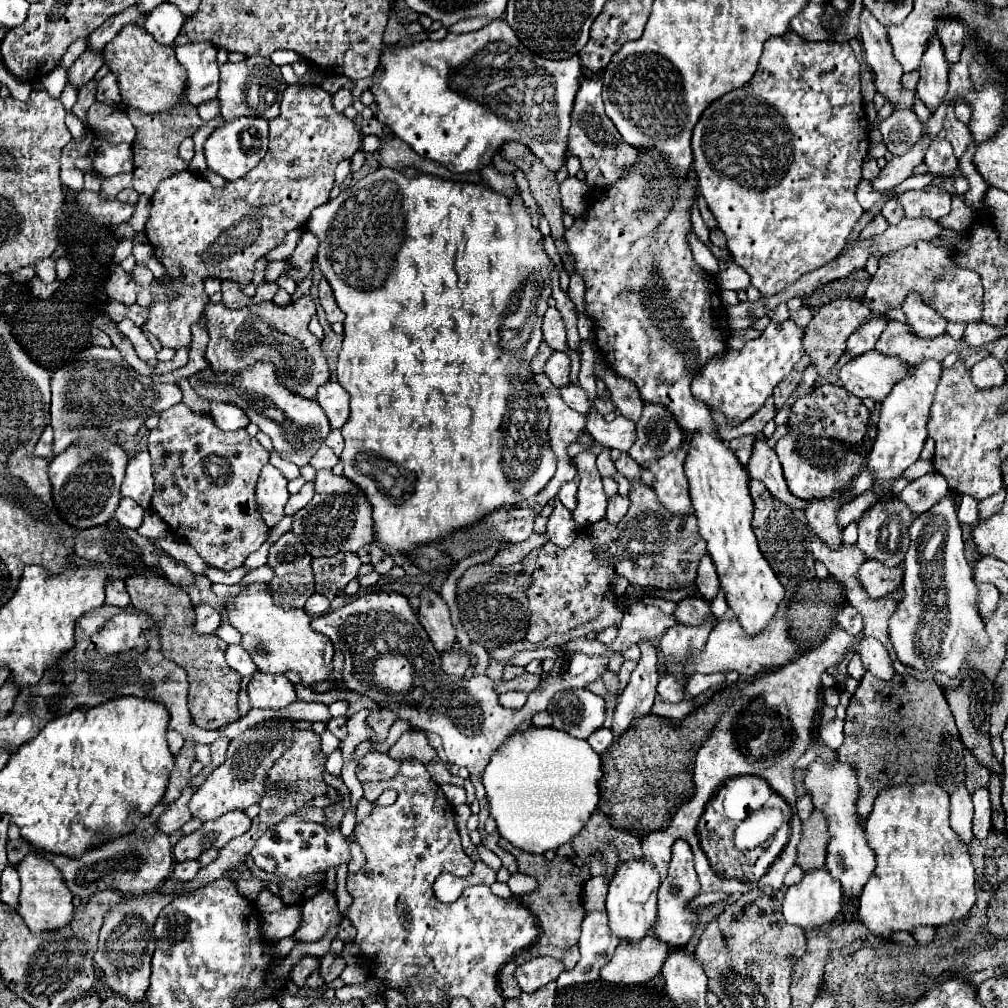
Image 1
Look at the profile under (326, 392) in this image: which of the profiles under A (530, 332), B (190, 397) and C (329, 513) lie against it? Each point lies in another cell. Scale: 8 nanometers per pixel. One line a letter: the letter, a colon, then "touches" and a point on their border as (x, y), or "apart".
A: touches (348, 402)
B: apart
C: apart

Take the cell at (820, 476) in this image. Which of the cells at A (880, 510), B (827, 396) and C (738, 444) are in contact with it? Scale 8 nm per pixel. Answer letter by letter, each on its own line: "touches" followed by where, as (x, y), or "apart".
A: apart
B: touches (821, 436)
C: apart

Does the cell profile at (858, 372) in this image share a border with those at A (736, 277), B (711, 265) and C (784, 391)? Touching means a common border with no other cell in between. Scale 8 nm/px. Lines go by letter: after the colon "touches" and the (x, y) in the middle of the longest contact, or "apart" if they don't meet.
A: apart
B: apart
C: apart

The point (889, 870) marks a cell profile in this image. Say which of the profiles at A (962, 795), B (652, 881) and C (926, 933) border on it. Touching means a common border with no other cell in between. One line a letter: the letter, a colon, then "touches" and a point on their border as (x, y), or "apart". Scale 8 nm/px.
A: touches (951, 825)
B: apart
C: touches (924, 925)

